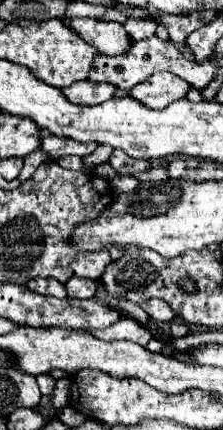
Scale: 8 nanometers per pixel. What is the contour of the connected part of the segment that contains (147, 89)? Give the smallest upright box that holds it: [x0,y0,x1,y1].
[129,72,191,110]

